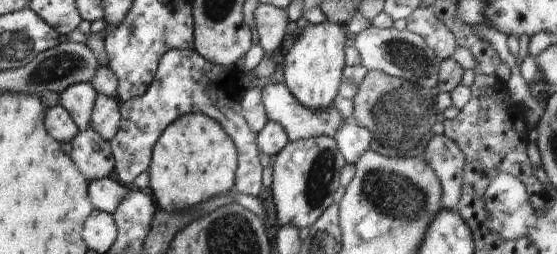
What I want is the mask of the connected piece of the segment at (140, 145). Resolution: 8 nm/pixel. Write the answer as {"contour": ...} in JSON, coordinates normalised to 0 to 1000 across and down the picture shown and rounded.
{"contour":[[[348,189],[302,197],[284,244],[276,311],[264,362],[251,382],[223,394],[217,413],[217,496],[214,520],[197,551],[201,606],[208,622],[206,697],[221,724],[239,736],[239,709],[266,669],[273,598],[289,524],[323,457],[361,445],[388,472],[415,539],[425,594],[422,681],[422,756],[469,780],[470,665],[465,642],[461,531],[442,484],[434,445],[425,315],[436,287],[424,256],[404,268],[368,236]]]}

